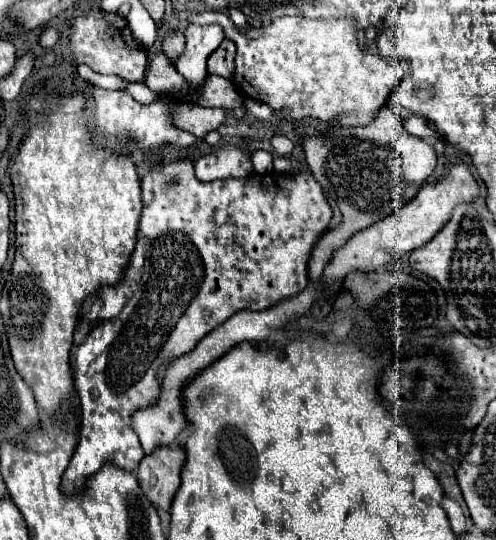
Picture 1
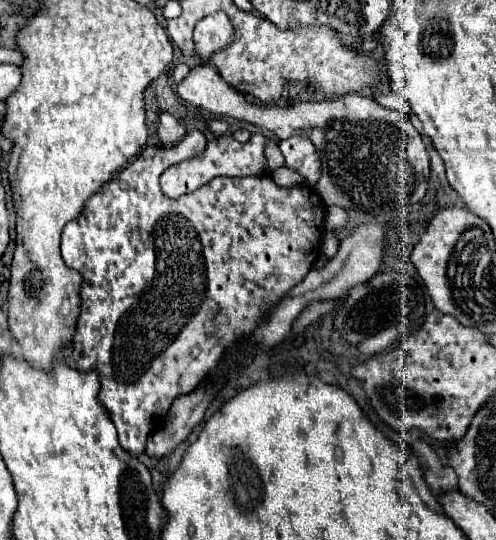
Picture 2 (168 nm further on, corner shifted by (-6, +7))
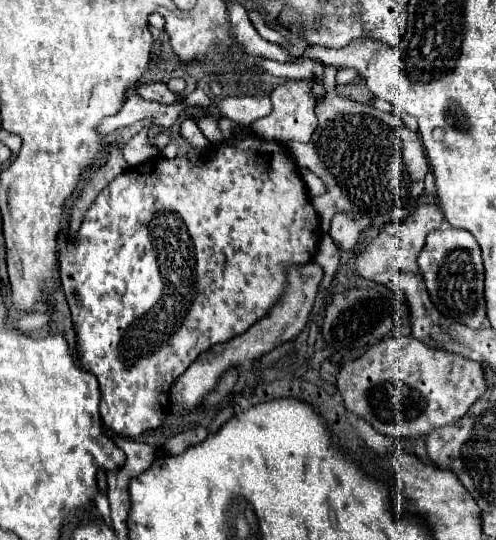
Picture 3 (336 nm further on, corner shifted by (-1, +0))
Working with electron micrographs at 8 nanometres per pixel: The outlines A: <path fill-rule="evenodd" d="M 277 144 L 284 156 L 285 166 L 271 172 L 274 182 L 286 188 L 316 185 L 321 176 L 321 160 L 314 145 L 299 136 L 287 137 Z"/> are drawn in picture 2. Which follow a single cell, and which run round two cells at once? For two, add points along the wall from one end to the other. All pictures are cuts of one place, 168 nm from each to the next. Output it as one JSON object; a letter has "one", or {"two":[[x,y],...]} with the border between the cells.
{"A":{"two":[[284,166],[299,172],[307,183]]}}

